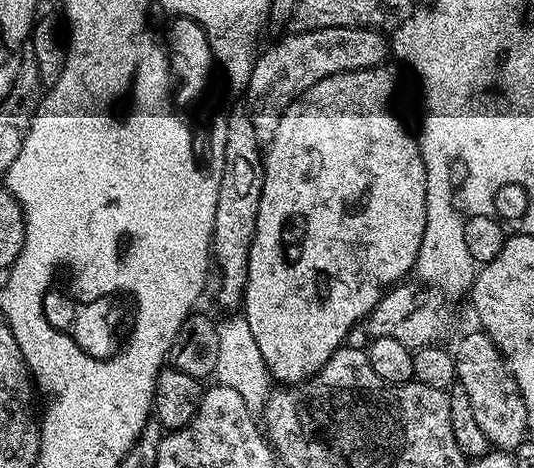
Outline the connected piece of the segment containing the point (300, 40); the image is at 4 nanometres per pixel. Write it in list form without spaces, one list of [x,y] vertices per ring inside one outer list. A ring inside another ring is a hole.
[[[328,27],[327,29],[310,29],[307,33],[291,32],[290,37],[275,43],[271,49],[257,54],[254,70],[250,76],[248,97],[254,100],[252,116],[259,138],[273,137],[278,118],[283,109],[295,97],[304,95],[308,87],[344,71],[370,69],[381,65],[388,57],[388,41],[379,30],[353,29],[352,27]]]

